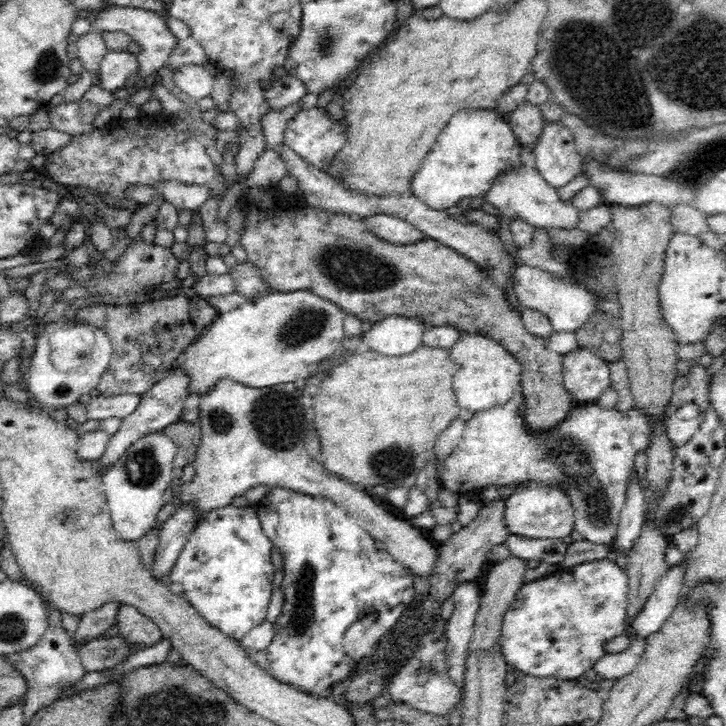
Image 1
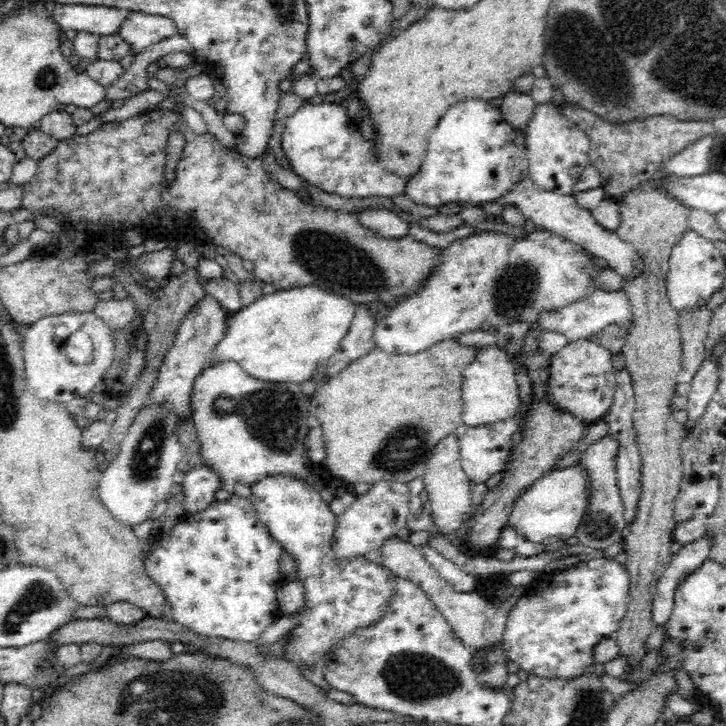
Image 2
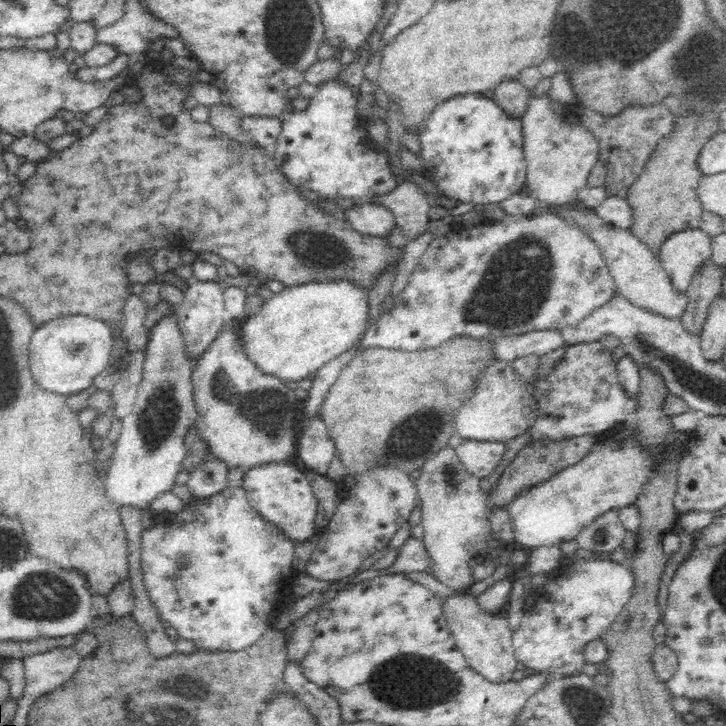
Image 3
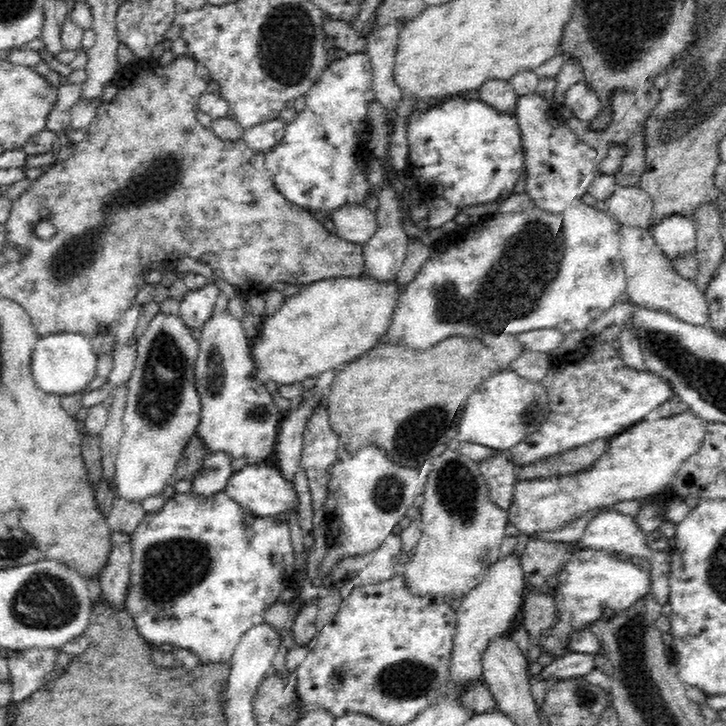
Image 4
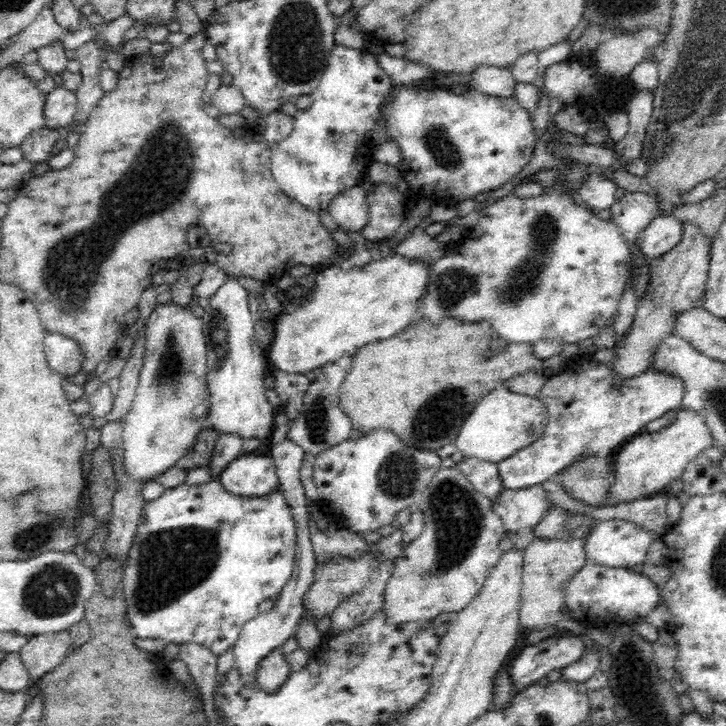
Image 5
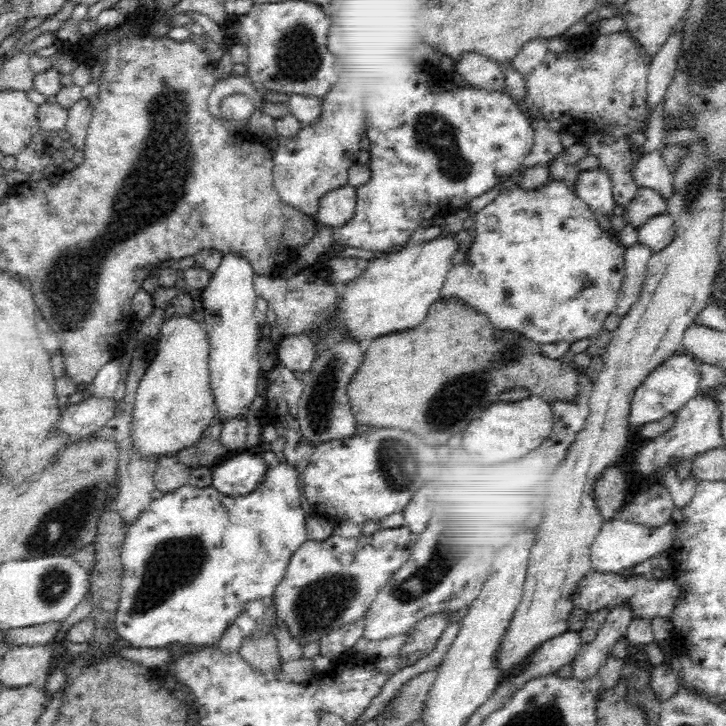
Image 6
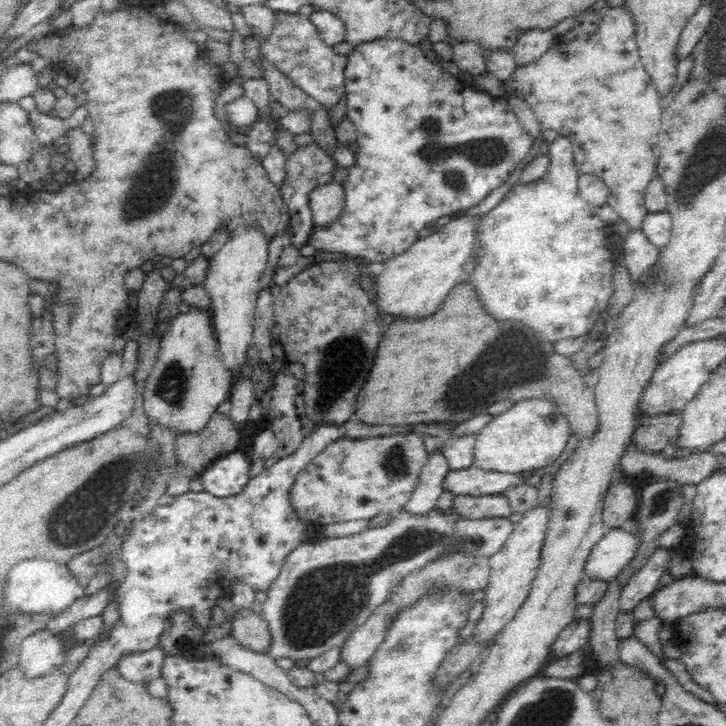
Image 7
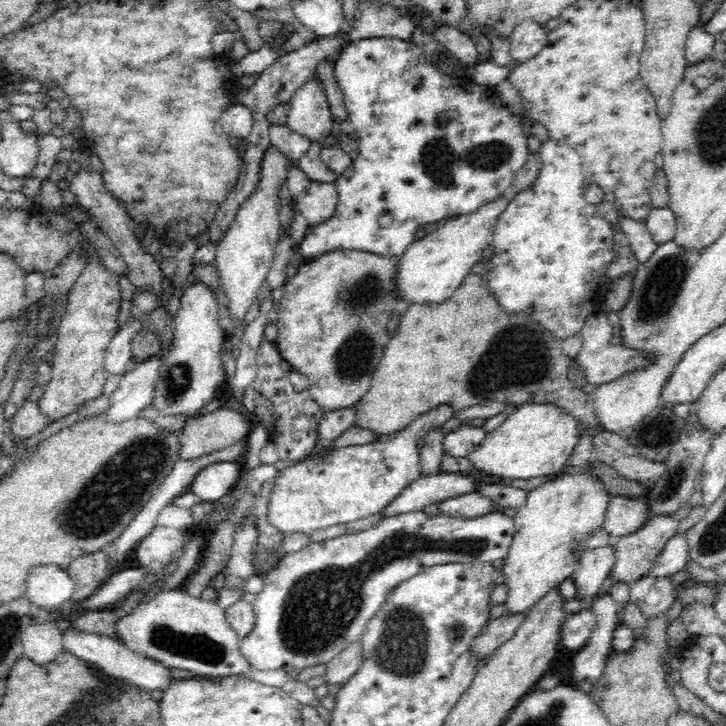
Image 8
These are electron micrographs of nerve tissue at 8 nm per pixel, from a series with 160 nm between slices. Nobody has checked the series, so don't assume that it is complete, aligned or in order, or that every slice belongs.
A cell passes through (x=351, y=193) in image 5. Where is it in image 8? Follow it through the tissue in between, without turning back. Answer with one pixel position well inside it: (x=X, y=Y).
(x=317, y=203)

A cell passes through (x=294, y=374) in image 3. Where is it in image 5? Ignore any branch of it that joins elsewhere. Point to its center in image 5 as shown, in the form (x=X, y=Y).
(x=348, y=308)

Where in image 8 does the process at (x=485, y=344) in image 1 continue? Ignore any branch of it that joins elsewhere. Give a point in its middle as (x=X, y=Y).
(x=536, y=441)

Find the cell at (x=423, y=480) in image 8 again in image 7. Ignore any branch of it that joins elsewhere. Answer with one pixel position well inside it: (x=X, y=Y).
(x=472, y=482)

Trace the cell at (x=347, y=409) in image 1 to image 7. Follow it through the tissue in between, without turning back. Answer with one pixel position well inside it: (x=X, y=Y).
(x=460, y=362)

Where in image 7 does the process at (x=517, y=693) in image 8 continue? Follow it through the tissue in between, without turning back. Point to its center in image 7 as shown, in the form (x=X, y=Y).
(x=701, y=157)

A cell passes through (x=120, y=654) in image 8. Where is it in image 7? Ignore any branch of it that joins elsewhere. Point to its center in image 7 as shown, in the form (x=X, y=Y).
(x=146, y=667)

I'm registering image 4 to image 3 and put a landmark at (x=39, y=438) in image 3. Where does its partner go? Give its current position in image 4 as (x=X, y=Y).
(x=34, y=446)

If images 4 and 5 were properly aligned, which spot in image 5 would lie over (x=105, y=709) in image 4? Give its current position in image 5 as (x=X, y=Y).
(x=110, y=701)

